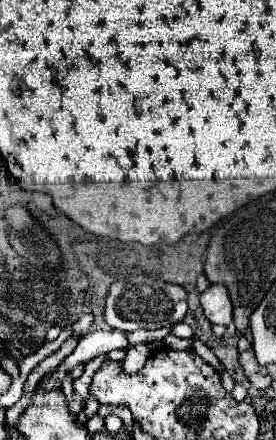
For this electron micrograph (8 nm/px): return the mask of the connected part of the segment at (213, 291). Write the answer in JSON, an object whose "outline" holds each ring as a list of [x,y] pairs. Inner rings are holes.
{"outline":[[[210,286],[206,292],[200,296],[204,316],[212,324],[222,324],[228,326],[232,322],[232,302],[228,296],[228,290],[224,286]]]}

